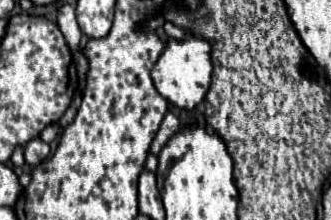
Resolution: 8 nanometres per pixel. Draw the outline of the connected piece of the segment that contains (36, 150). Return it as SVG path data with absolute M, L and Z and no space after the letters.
M36 138L36 140L30 140L24 148L24 158L30 166L36 166L40 164L42 160L46 160L50 154L50 144L46 144L42 138Z

